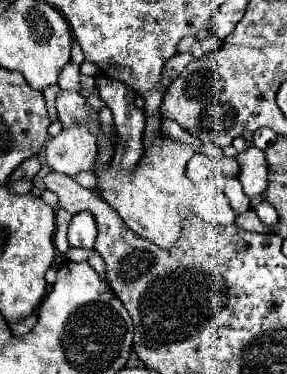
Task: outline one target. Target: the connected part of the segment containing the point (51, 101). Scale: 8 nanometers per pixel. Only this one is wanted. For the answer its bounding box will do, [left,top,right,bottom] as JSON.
[43,84,61,120]

